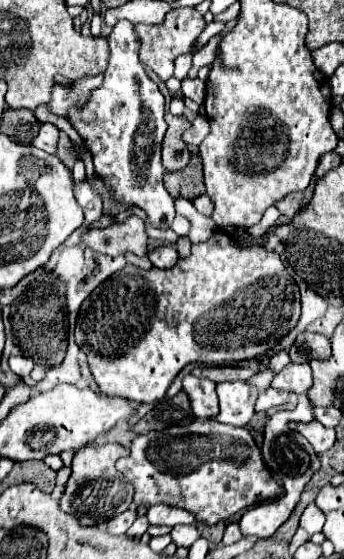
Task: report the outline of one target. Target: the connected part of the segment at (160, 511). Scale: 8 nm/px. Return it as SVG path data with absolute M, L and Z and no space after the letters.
M151 506L147 512L149 524L159 524L159 526L169 526L173 528L175 524L193 524L191 514L187 510L179 510L173 506Z

